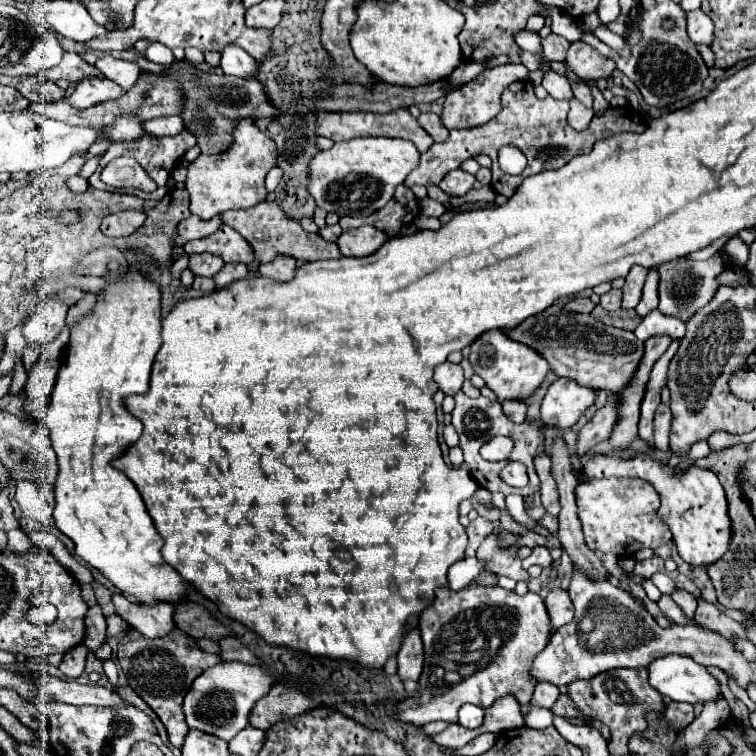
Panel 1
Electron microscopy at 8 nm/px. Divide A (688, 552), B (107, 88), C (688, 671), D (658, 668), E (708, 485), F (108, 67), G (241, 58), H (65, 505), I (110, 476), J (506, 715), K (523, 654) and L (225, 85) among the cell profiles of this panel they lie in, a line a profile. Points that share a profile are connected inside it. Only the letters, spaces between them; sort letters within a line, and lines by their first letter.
A E
B
C D
F
G
H I
J
K
L

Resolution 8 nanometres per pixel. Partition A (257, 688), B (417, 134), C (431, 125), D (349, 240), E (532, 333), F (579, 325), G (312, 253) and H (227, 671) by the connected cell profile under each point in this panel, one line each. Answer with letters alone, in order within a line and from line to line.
A H
B
C
D
E F
G

